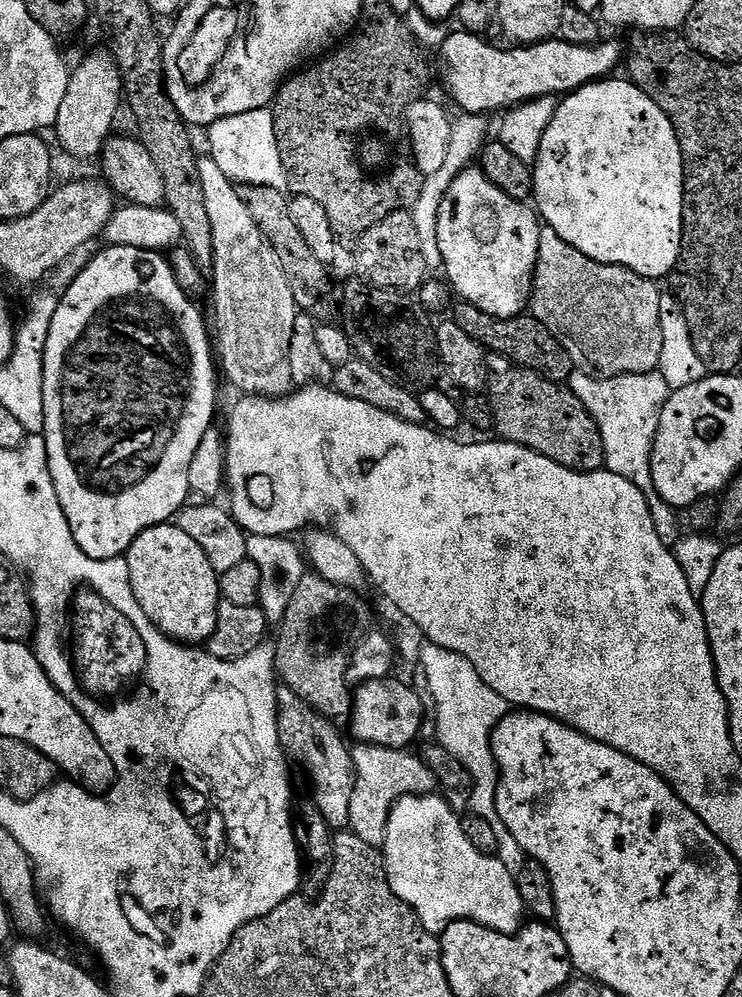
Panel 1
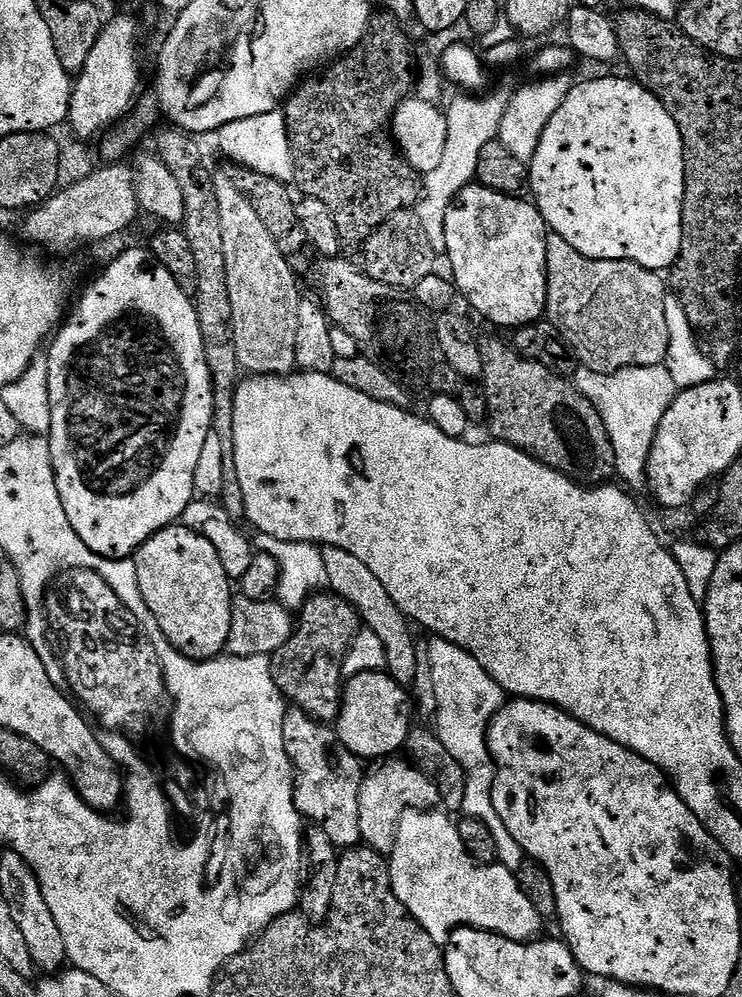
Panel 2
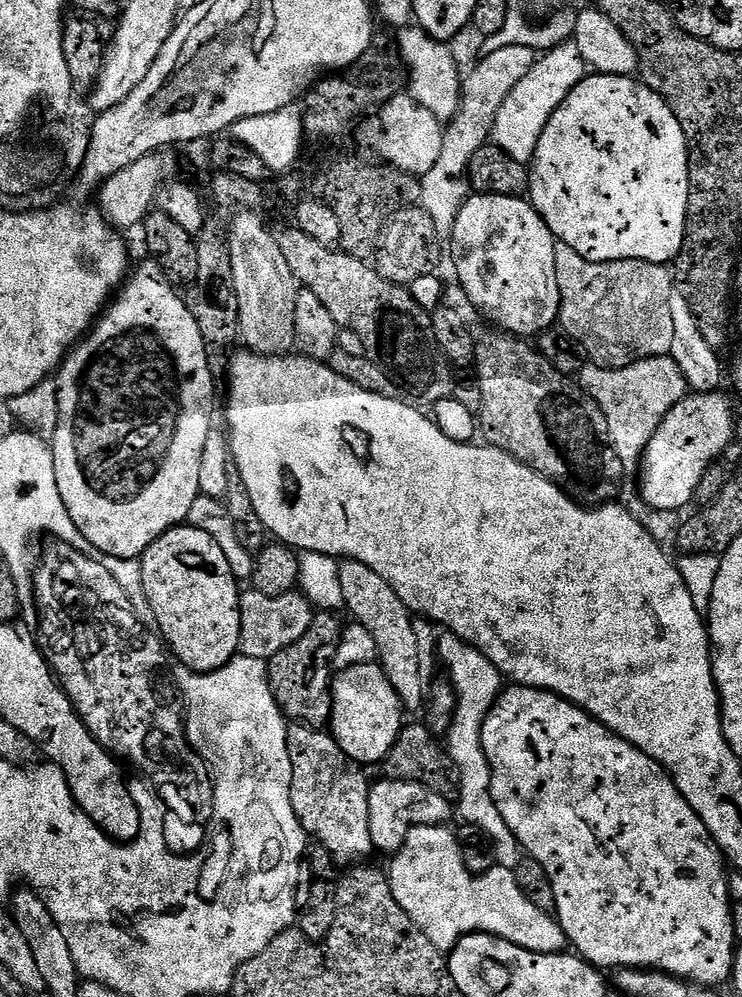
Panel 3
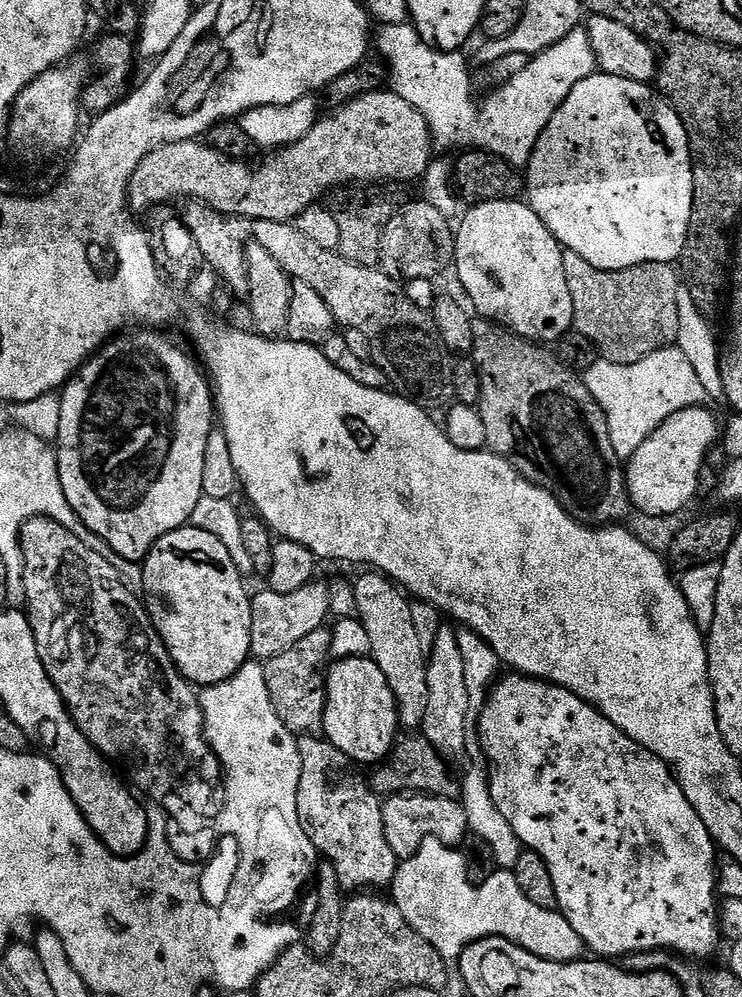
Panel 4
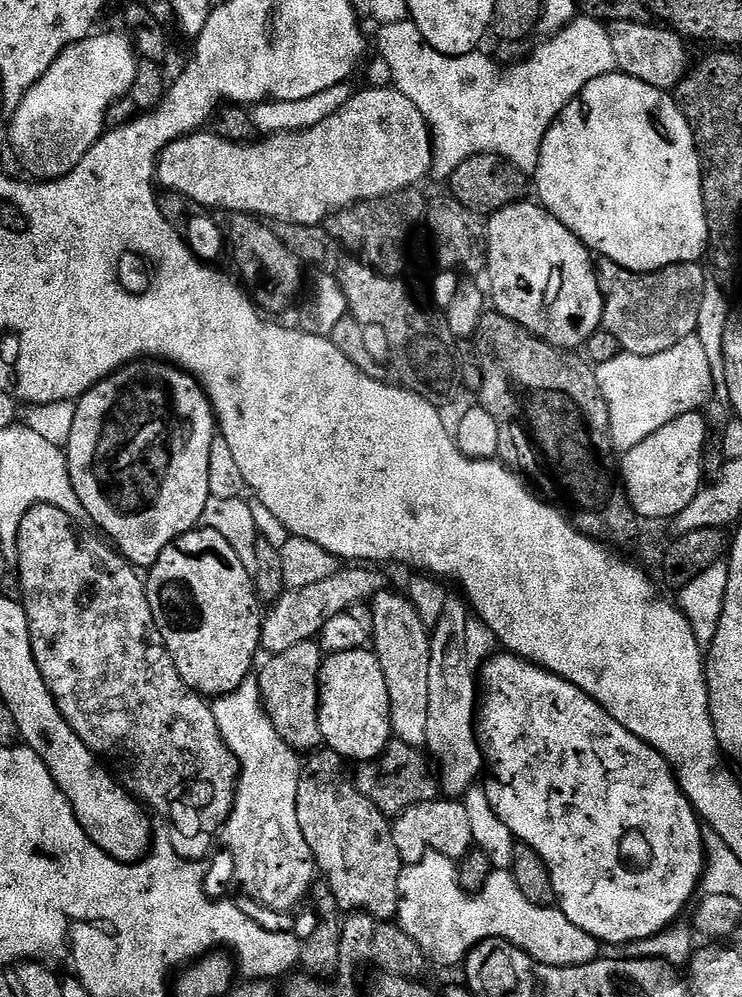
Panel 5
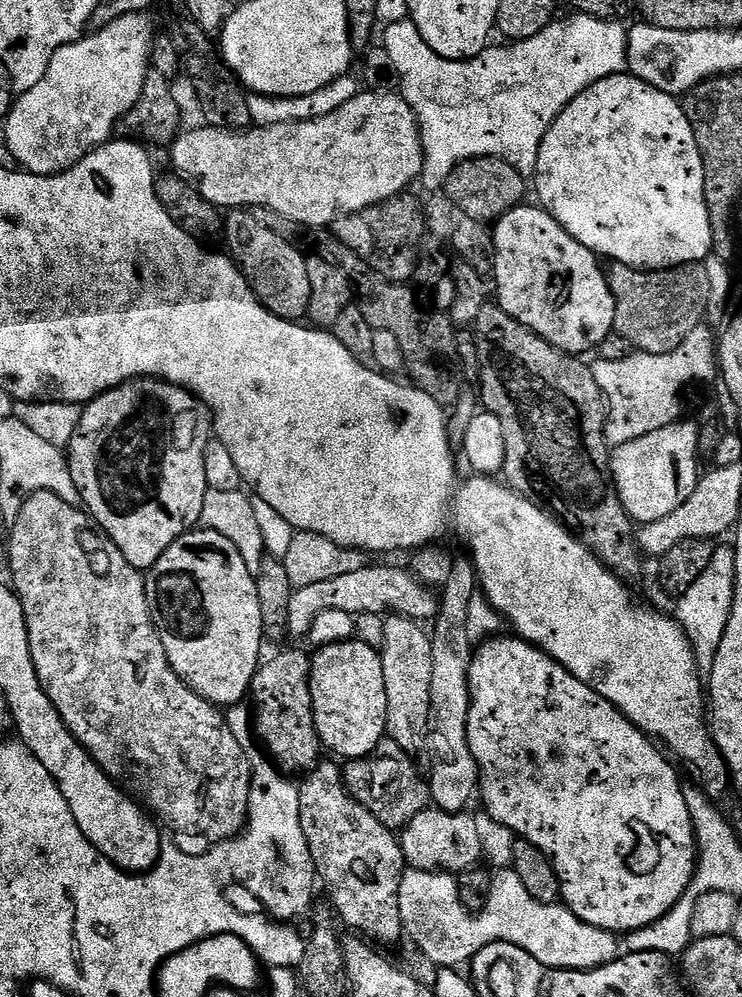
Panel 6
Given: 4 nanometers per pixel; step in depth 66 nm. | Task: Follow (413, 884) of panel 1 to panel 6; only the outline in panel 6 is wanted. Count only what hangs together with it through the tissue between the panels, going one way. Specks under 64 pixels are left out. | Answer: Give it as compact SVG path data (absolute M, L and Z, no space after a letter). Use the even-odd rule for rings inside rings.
M417 868L405 871L402 882L398 886L398 910L402 914L404 931L407 939L412 939L420 947L420 952L440 968L456 968L464 966L471 961L472 957L479 954L486 946L501 940L510 942L526 954L538 958L551 968L571 968L574 972L589 972L592 968L601 968L612 964L621 955L620 943L613 933L602 930L598 926L590 926L579 920L572 909L559 904L543 904L534 898L530 898L526 886L522 886L522 878L511 870L500 870L493 875L492 889L488 900L484 903L481 912L473 914L460 900L460 886L455 875L443 870L423 872Z

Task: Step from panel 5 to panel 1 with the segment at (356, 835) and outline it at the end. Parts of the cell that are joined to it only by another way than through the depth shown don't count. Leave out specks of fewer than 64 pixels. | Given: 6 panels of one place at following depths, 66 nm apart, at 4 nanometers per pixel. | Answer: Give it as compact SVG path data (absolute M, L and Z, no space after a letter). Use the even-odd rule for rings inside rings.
M283 686L276 689L276 725L281 745L291 757L304 767L308 775L308 784L312 787L311 803L322 814L329 828L344 830L348 828L350 794L354 773L352 770L352 754L350 744L340 737L333 721L326 716L320 716L309 704L302 702L294 690Z

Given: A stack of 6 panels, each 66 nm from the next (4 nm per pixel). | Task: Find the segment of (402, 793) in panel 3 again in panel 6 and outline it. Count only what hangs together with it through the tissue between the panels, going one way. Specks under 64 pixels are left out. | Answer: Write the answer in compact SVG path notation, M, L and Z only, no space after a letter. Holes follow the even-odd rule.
M429 806L425 812L415 816L398 836L405 865L423 872L443 870L449 874L459 874L472 871L484 860L484 851L476 816L468 815L467 811L446 813L440 808Z

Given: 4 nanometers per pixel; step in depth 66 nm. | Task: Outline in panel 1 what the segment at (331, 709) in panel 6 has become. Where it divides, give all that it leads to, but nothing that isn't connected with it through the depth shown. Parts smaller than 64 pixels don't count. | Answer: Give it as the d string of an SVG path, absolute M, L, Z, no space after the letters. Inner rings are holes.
M397 678L371 680L359 685L352 698L352 732L361 744L373 744L383 748L402 748L405 750L417 743L419 728L422 726L422 707L411 683L404 684Z

